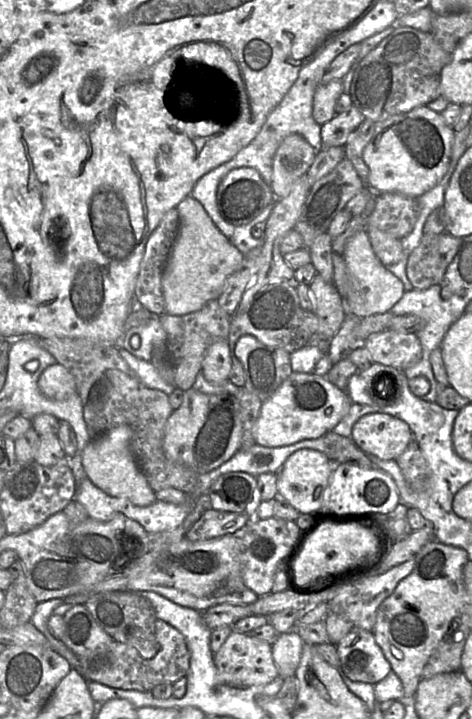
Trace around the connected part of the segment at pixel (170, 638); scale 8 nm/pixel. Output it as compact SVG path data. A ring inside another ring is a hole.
M159 619L155 621L155 636L159 650L154 657L144 659L135 648L114 640L105 653L93 658L78 658L80 674L88 681L126 690L150 692L161 683L173 684L186 675L190 666L186 640L180 631Z

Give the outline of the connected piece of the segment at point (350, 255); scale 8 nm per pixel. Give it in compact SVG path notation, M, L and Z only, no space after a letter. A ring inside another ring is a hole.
M366 229L358 231L347 241L343 257L354 286L354 292L344 301L345 315L365 318L390 312L391 308L402 298L405 290L402 282L375 255Z

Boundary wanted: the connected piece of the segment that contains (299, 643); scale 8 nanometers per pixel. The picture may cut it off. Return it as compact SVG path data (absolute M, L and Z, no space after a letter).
M295 631L279 634L272 644L272 655L279 672L279 677L285 679L294 676L300 664L304 641Z

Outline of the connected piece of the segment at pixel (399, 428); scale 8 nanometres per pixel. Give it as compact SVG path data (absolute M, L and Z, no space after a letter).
M383 413L361 417L352 428L351 439L367 455L396 460L407 448L411 429L403 420Z

